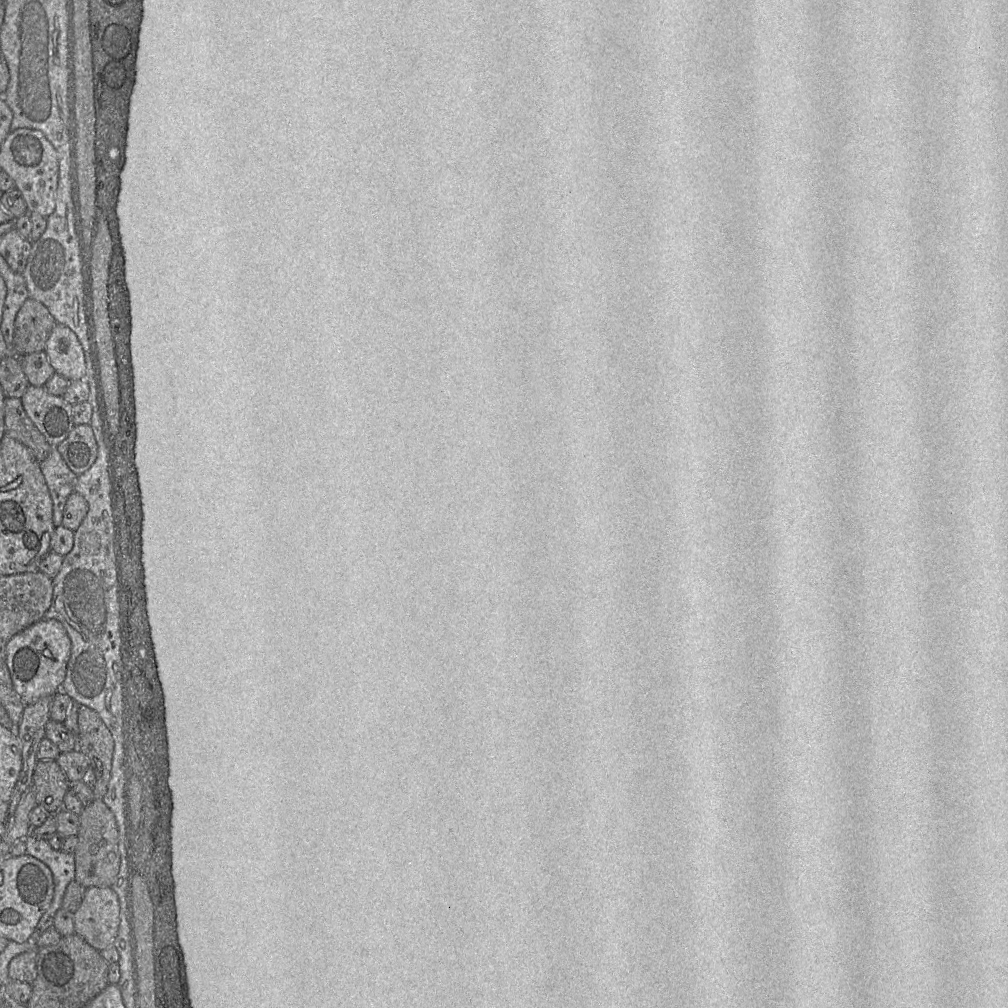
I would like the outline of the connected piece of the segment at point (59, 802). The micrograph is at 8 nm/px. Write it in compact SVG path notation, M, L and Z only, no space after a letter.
M38 760L32 788L37 804L43 806L49 814L63 808L63 799L70 785L56 760Z

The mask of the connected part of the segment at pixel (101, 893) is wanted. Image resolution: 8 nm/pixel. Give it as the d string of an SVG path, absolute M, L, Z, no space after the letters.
M90 887L74 915L74 933L91 947L102 951L114 946L119 924L120 905L111 887Z

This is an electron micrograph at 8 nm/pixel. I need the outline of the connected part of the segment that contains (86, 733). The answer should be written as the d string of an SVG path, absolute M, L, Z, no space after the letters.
M85 705L78 709L78 747L94 770L93 799L102 799L110 779L114 741L99 715Z

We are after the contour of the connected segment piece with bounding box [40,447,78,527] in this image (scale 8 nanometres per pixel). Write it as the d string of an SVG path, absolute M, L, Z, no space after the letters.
M52 447L49 456L40 462L40 468L53 503L53 523L58 527L62 525L65 504L75 491L78 476L67 466L57 447Z

